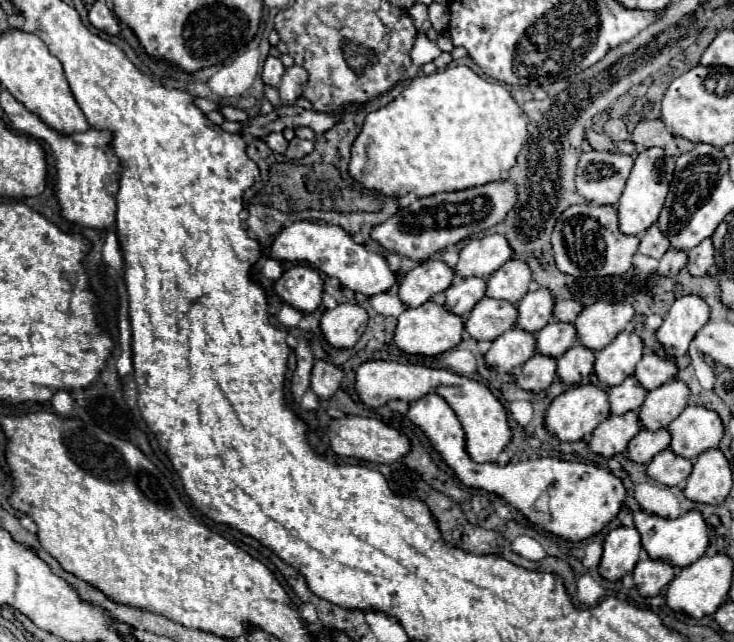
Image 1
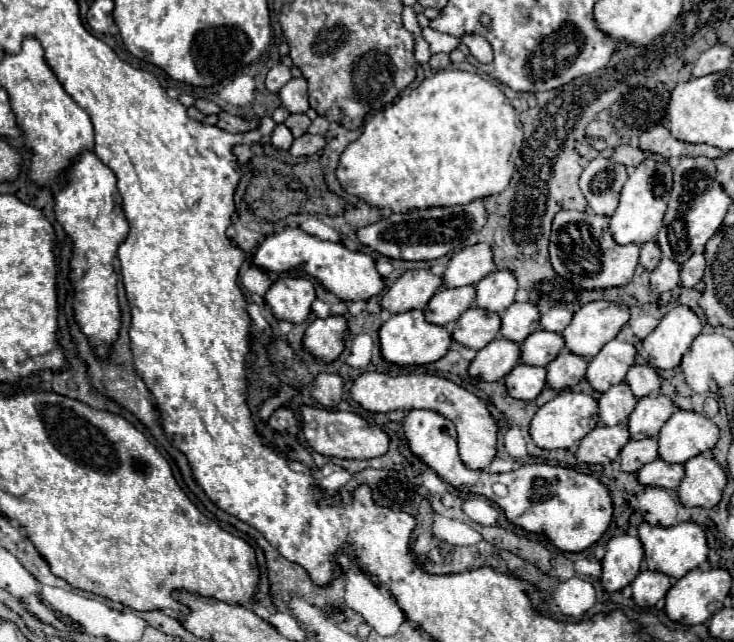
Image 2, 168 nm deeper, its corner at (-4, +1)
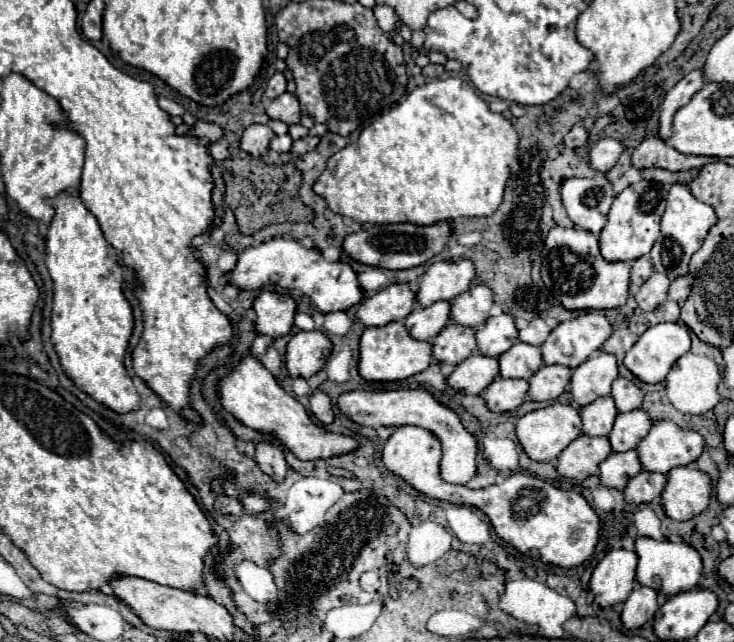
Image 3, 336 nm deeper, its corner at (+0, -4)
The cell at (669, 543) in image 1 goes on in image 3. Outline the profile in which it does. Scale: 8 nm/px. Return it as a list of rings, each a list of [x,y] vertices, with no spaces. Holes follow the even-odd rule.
[[[639,537],[635,541],[635,553],[639,557],[637,565],[637,581],[645,587],[653,587],[657,593],[665,597],[673,597],[681,591],[691,591],[697,587],[701,579],[701,555],[689,547],[687,543],[671,543],[671,541],[655,541],[649,537]]]

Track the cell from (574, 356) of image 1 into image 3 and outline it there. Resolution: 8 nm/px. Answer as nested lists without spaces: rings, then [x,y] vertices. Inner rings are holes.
[[[543,365],[529,379],[527,397],[531,401],[553,401],[563,391],[567,391],[571,379],[571,369],[563,365]]]

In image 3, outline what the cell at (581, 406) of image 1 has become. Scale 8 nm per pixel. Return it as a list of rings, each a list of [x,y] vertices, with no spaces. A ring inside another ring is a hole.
[[[553,403],[549,407],[531,411],[527,415],[523,415],[517,425],[515,425],[515,435],[523,447],[523,451],[533,459],[533,461],[555,461],[559,457],[559,453],[581,435],[581,417],[577,413],[577,409],[573,409],[571,405],[559,405]]]

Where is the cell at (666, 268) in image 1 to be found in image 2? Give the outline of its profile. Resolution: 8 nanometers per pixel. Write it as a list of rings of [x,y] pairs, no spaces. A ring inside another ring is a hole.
[[[663,258],[651,272],[651,290],[657,294],[673,290],[679,284],[679,270],[681,266],[677,262],[673,262],[671,258]]]

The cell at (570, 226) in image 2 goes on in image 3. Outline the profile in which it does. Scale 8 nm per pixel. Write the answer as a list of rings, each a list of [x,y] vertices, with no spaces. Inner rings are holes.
[[[553,227],[543,247],[543,283],[553,291],[553,297],[569,311],[577,309],[617,309],[625,305],[629,295],[631,263],[609,263],[601,257],[597,237],[585,229]]]

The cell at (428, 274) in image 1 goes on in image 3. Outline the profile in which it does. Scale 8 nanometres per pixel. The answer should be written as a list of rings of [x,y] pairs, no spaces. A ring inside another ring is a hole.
[[[389,285],[357,307],[355,319],[365,327],[383,327],[391,321],[403,321],[415,305],[415,293],[409,285]]]

